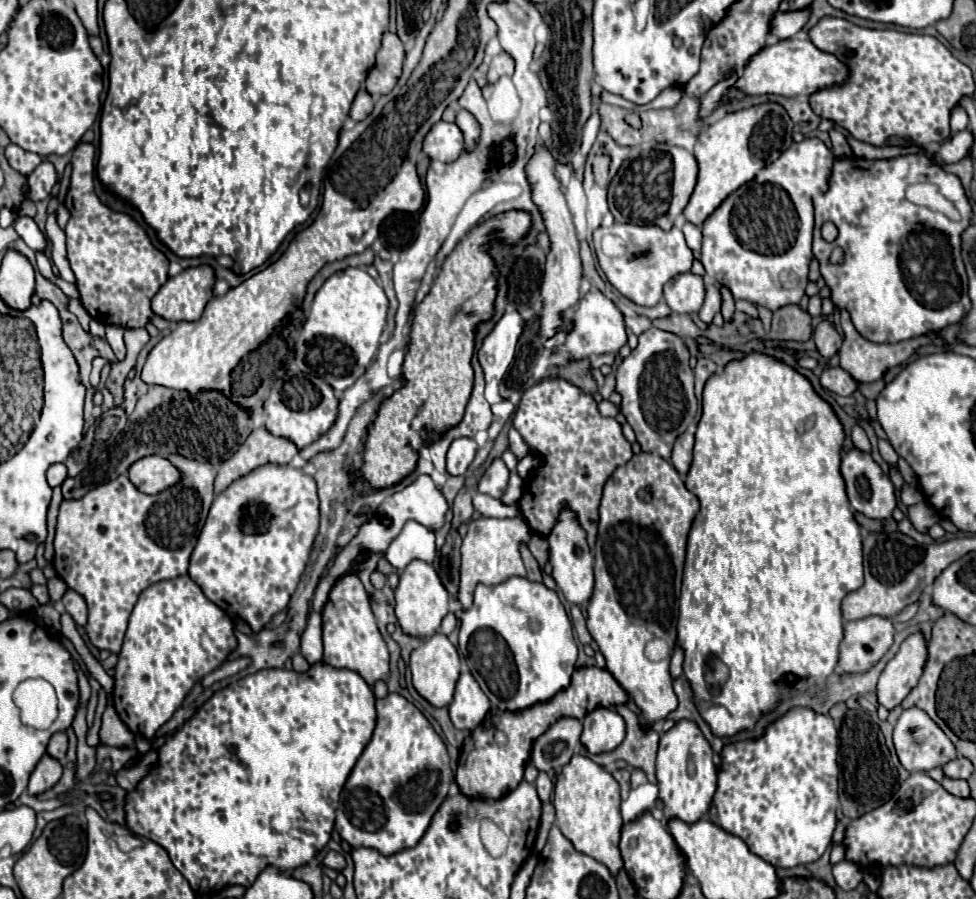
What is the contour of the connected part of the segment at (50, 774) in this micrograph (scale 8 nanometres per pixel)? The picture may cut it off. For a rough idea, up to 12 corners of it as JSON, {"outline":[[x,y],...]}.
{"outline":[[44,754],[36,764],[28,794],[50,790],[62,776],[62,764]]}

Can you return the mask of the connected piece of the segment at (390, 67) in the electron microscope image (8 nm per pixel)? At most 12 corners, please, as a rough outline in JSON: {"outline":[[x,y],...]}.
{"outline":[[386,32],[366,78],[372,96],[388,94],[402,74],[402,40]]}

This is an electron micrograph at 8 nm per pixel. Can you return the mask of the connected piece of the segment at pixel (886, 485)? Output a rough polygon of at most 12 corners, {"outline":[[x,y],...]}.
{"outline":[[852,448],[840,466],[848,500],[866,518],[896,508],[888,474]]}

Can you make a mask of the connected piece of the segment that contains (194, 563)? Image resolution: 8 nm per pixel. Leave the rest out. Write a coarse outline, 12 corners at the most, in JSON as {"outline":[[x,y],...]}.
{"outline":[[264,464],[214,496],[188,576],[262,630],[318,534],[316,480]]}

